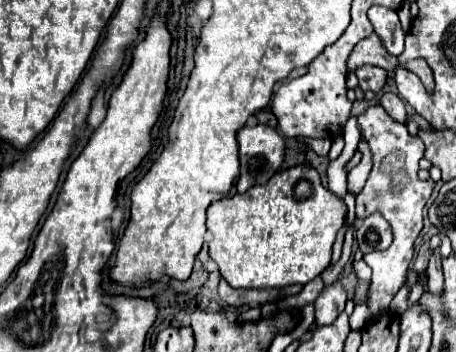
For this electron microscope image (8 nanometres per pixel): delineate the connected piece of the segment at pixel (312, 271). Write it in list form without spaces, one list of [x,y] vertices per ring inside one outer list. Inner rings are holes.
[[[292,166],[292,168],[286,168],[286,170],[276,172],[266,184],[252,186],[252,188],[250,188],[248,192],[244,192],[244,194],[226,196],[226,198],[210,204],[210,208],[208,208],[208,222],[206,222],[208,230],[212,232],[210,258],[218,264],[222,278],[224,278],[232,288],[284,288],[284,286],[290,286],[290,284],[308,284],[310,280],[314,280],[316,276],[320,276],[320,274],[324,272],[324,268],[330,264],[332,244],[334,244],[334,240],[336,240],[338,230],[340,230],[342,224],[344,224],[344,218],[346,218],[346,204],[344,204],[344,200],[340,200],[340,198],[334,196],[328,188],[322,186],[316,168],[312,168],[312,166],[310,166],[310,168],[308,168],[308,166]]]

